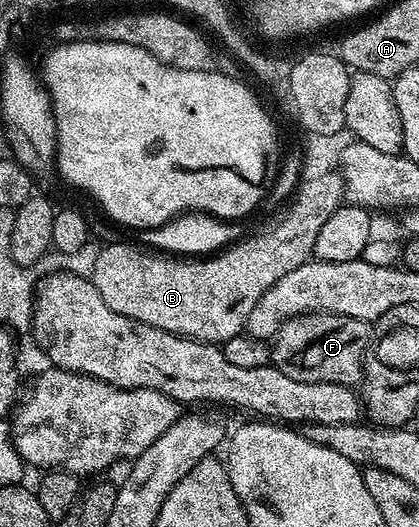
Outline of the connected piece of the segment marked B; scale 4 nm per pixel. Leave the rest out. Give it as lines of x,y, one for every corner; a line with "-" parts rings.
317,170
314,171
314,176
308,176
297,185
291,203
284,209
285,217
270,232
242,238
208,258
174,258
172,255
158,254
141,246
136,248
133,244
104,245
99,258
95,258
91,273
95,290
99,290
99,298
103,298
103,302
107,302
107,306
111,306
115,314
135,318
135,322
167,330
189,340
201,340
205,344
220,346
227,338
242,335
247,314
251,314
255,302
259,302
259,298
263,298
267,289
275,286
275,282
279,282
283,274
295,270
295,266
303,266
305,261
314,255
321,239
323,224
345,200
345,179
341,177
340,171
323,173

